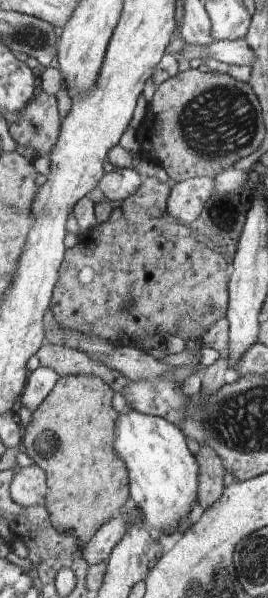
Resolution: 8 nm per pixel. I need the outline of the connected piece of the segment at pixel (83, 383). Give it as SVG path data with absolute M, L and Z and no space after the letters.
M96 375L61 376L58 383L56 383L56 387L50 392L50 395L46 397L44 403L33 413L32 424L29 425L23 436L23 445L26 447L26 454L32 459L33 463L42 466L44 471L46 471L46 487L48 487L48 491L46 491L43 505L48 511L50 524L56 531L70 534L72 538L82 546L88 544L103 525L106 525L111 518L122 511L131 497L129 471L126 467L126 463L124 463L124 459L122 459L122 455L116 451L116 425L118 425L117 421L120 419L120 413L112 407L114 392L112 387L110 387L102 377Z

